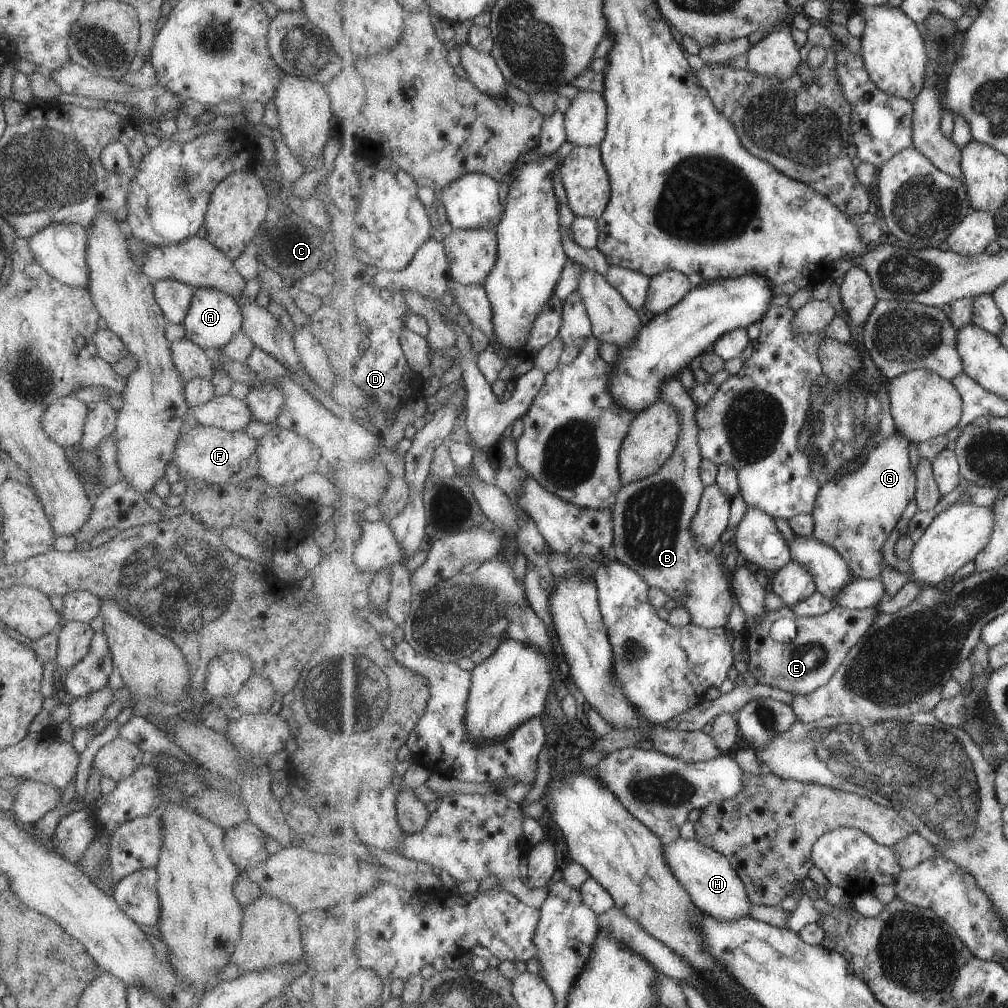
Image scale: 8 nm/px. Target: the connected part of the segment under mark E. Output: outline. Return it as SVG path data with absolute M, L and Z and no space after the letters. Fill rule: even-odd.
M835 605L827 614L814 617L799 616L792 608L785 606L769 611L756 626L747 623L748 670L761 684L794 695L814 693L835 676L839 666L846 661L850 650L867 634L867 630L870 630L879 614L877 608L851 610L841 605ZM783 616L793 618L799 624L799 636L795 638L795 642L777 642L771 636L773 622Z

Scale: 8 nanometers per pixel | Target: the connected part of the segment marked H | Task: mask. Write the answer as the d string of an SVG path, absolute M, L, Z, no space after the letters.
M677 838L671 844L663 843L663 850L666 851L667 862L670 863L675 878L687 888L687 892L703 913L727 922L751 917L753 902L747 894L747 886L730 859L721 854L721 851L705 846L697 839L685 840L685 838Z

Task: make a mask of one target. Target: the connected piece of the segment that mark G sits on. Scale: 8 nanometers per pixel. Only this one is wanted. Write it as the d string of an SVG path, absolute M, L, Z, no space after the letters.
M873 431L868 434L863 452L853 462L849 462L853 468L856 461L858 466L859 463L862 466L852 470L847 464L845 472L842 470L842 474L826 482L820 488L812 513L816 524L813 537L835 548L849 562L856 579L877 580L881 578L881 570L887 570L889 566L887 554L883 554L883 544L897 526L907 504L915 500L917 476L909 456L911 441L899 431L885 438L881 444L879 440L881 438L875 438Z

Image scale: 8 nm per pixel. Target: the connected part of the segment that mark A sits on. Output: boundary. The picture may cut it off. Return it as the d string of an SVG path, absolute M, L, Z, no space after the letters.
M194 288L189 310L183 319L184 337L206 352L216 352L241 331L243 322L236 299L211 288Z

